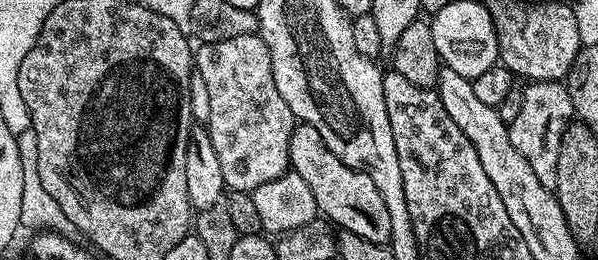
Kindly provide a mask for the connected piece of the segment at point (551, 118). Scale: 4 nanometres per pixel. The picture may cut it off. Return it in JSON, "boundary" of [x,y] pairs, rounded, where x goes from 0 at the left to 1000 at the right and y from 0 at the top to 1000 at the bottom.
{"boundary":[[[888,312],[873,342],[870,431],[851,481],[853,546],[870,596],[890,642],[896,688],[916,731],[930,719],[930,642],[936,600],[936,535],[943,535],[943,504],[957,477],[960,415],[945,323],[936,312]]]}

